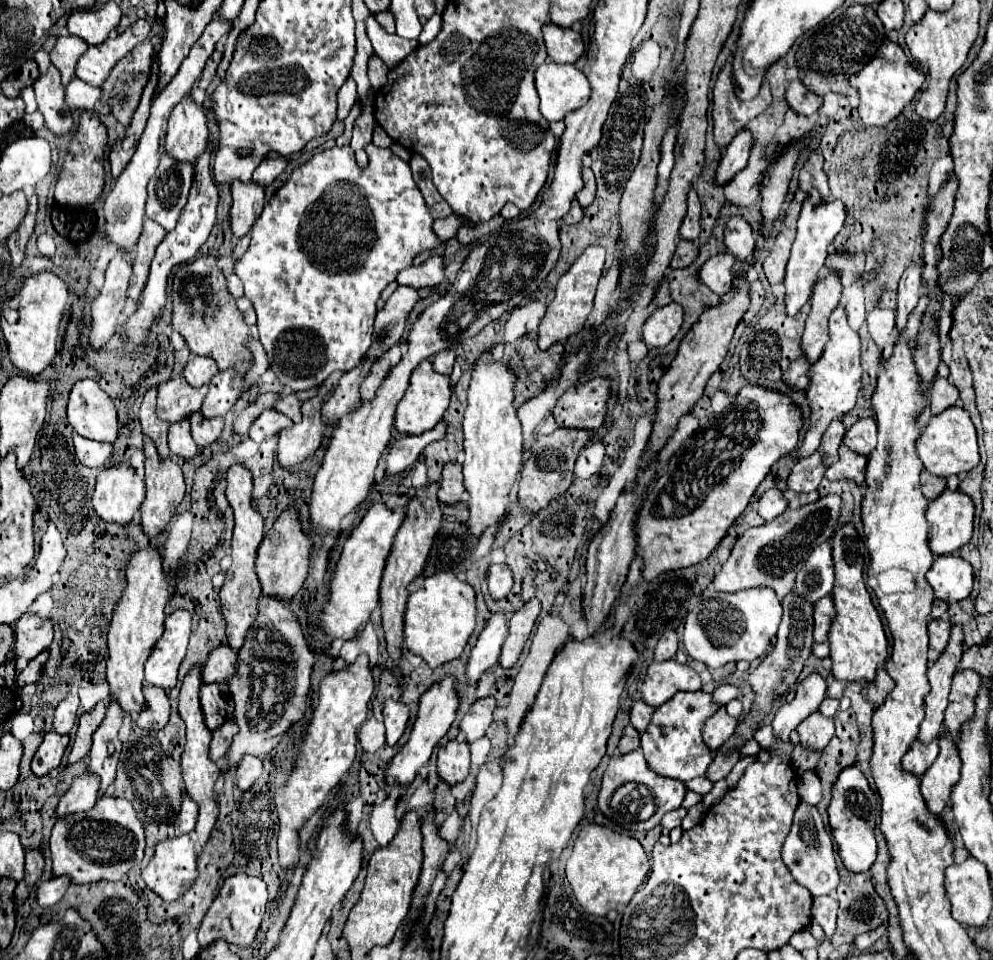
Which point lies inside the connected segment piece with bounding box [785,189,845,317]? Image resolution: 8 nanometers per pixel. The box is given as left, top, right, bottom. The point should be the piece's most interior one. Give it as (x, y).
(821, 219)

